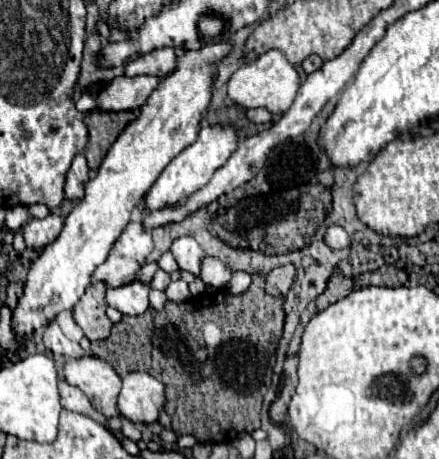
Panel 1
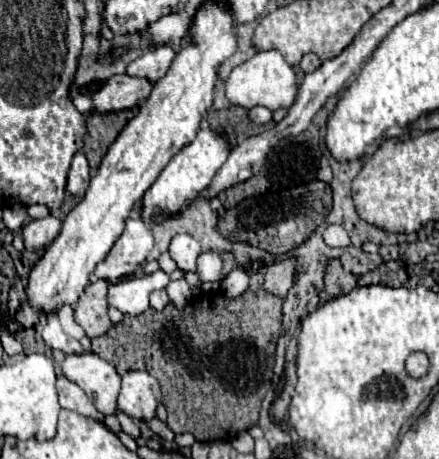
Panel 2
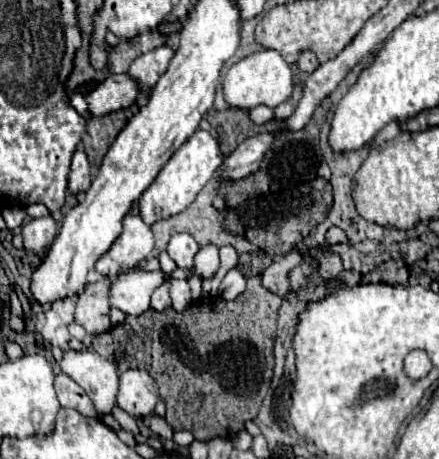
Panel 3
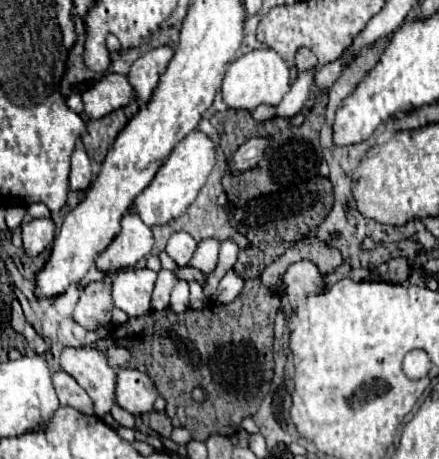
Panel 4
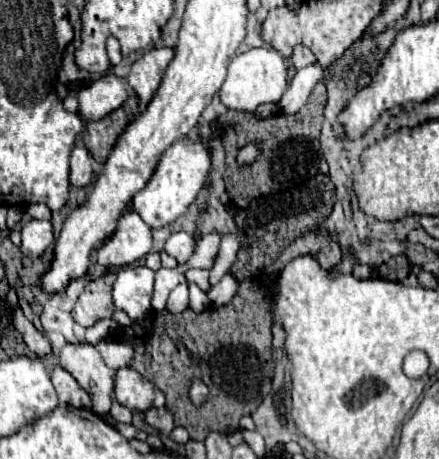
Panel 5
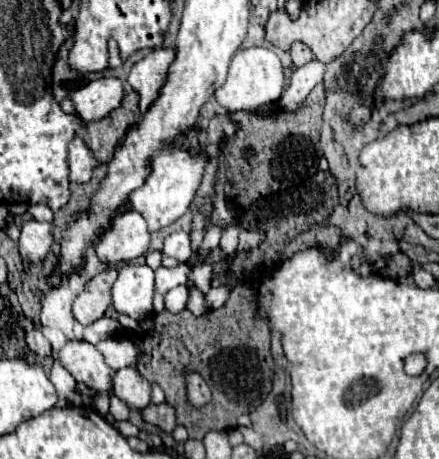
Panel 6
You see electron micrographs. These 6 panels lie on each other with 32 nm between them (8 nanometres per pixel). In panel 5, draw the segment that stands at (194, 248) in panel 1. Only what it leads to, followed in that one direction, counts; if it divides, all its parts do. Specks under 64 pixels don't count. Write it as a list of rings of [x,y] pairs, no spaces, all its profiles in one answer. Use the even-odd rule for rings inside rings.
[[[174,232],[174,234],[166,240],[164,252],[166,252],[168,256],[176,258],[178,264],[186,264],[186,262],[190,260],[194,248],[196,248],[196,240],[192,240],[190,234],[186,234],[186,232]]]

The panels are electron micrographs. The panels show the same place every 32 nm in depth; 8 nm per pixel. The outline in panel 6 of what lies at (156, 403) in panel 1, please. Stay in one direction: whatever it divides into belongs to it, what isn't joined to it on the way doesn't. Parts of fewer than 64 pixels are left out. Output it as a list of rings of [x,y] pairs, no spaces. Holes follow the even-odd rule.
[[[128,366],[114,374],[114,394],[128,404],[128,408],[144,410],[152,402],[152,386],[150,382],[138,374],[136,368]]]

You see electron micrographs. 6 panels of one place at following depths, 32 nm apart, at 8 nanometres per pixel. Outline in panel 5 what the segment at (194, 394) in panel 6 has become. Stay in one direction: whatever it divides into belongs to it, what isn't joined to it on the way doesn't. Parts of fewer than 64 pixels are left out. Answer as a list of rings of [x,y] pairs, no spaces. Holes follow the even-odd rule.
[[[194,380],[192,388],[190,388],[190,398],[192,398],[194,404],[202,404],[202,402],[208,400],[208,388],[204,386],[204,382]]]

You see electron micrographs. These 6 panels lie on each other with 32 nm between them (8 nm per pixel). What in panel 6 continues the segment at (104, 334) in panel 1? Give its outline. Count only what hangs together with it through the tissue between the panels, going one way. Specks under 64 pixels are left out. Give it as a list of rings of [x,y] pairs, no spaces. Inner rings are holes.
[[[108,268],[86,282],[86,286],[78,294],[78,298],[74,302],[74,310],[72,310],[74,318],[82,326],[90,326],[100,318],[110,316],[110,312],[112,312],[110,290],[112,290],[114,280],[116,280],[116,270]]]

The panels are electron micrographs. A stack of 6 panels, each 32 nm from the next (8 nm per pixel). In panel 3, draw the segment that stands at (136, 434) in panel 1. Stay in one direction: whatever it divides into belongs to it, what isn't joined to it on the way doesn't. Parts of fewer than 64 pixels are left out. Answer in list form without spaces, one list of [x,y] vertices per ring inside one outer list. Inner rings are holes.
[[[118,406],[112,410],[112,416],[120,422],[120,426],[126,430],[126,432],[132,432],[132,434],[138,434],[138,426],[136,426],[136,420],[130,416],[130,414],[126,414],[124,410],[120,410]]]

